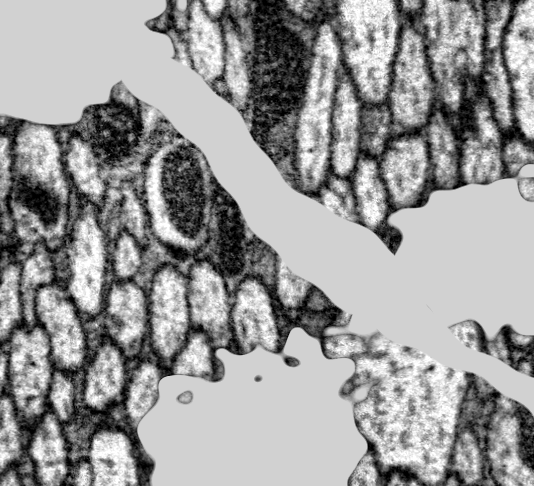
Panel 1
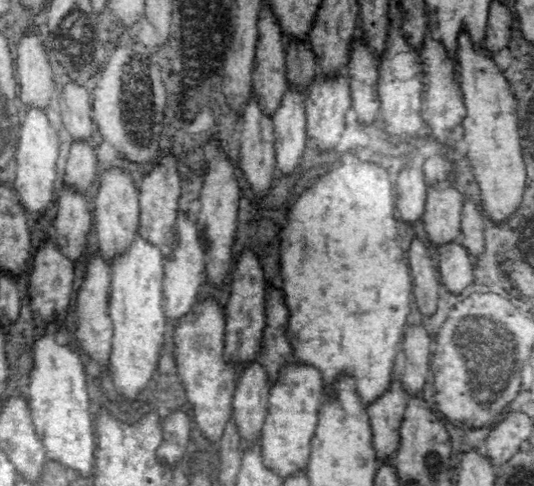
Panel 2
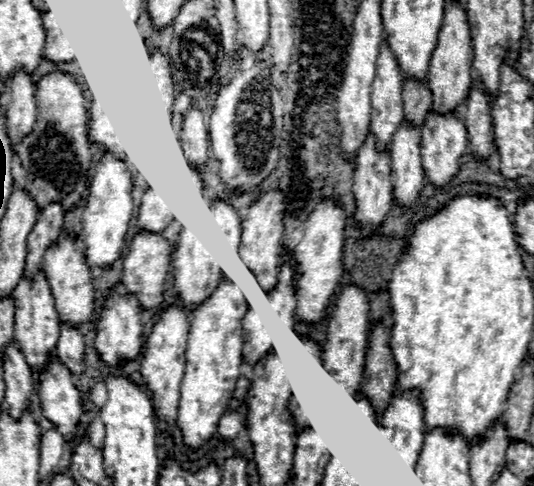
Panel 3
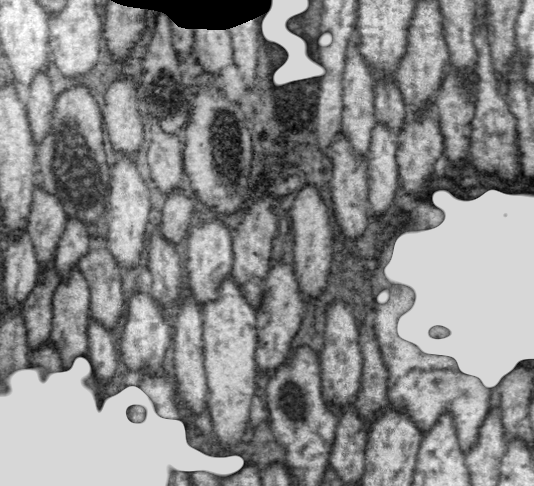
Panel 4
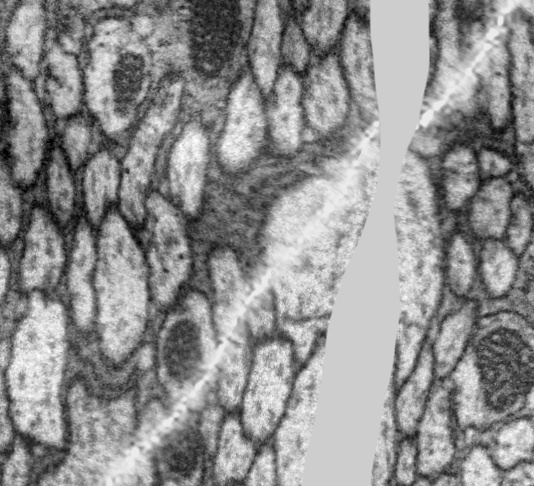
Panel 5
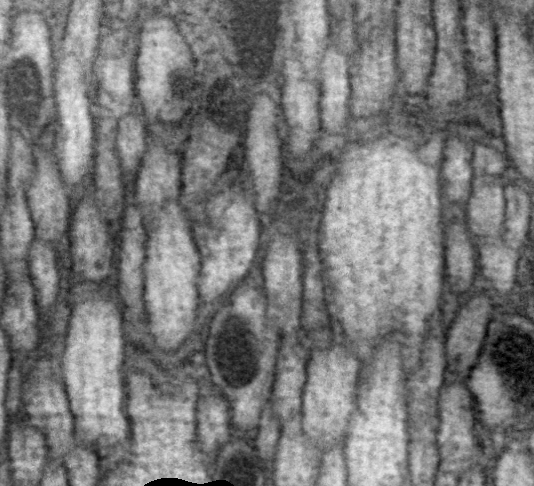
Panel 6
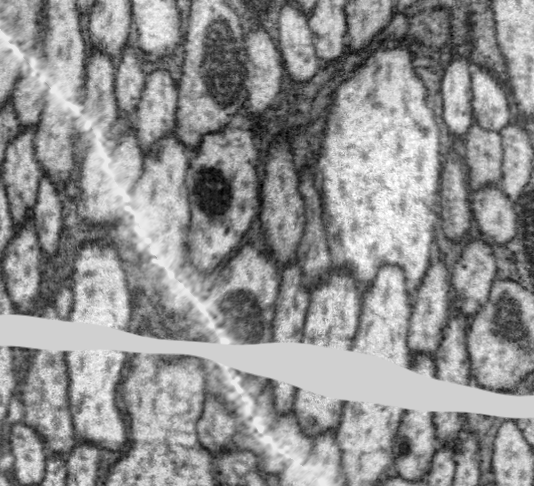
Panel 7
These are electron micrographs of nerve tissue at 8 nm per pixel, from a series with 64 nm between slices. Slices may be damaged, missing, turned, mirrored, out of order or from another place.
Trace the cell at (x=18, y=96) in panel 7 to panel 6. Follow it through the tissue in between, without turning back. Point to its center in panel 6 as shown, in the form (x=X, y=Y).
(x=21, y=166)

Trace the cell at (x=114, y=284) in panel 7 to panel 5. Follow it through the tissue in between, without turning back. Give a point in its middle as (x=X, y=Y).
(x=34, y=381)

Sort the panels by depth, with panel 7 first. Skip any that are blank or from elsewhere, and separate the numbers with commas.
7, 6, 5, 4, 2, 3, 1

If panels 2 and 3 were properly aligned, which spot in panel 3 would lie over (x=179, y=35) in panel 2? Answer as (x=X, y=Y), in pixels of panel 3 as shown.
(x=300, y=47)

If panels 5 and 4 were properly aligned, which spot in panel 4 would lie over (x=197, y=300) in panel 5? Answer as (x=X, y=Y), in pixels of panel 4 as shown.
(x=303, y=346)

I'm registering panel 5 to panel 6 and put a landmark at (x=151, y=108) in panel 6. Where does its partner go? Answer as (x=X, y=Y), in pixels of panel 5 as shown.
(x=98, y=96)

